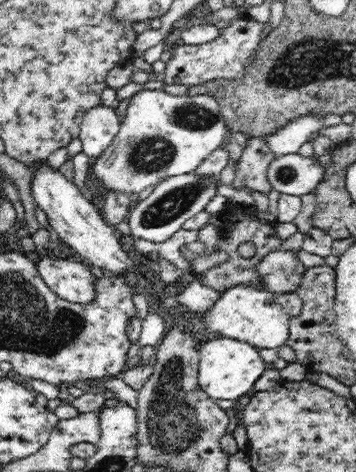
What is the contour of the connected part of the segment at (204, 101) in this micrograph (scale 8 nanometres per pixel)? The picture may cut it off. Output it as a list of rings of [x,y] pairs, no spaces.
[[[143,89],[129,100],[123,123],[110,146],[92,159],[90,176],[102,185],[102,190],[122,192],[130,195],[134,192],[146,194],[149,189],[170,176],[180,176],[194,172],[210,154],[224,142],[226,123],[220,105],[210,95],[174,96],[164,89]]]

